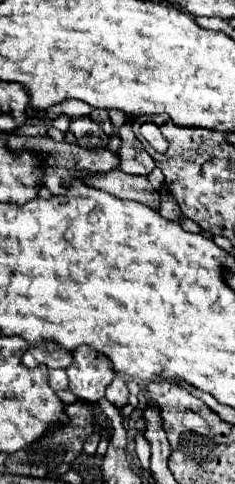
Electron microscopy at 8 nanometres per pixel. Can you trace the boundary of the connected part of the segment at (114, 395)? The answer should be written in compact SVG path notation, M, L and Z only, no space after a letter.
M116 376L112 380L112 384L106 388L106 398L112 404L116 404L118 408L122 408L128 402L128 388L126 388L126 382L120 376Z

